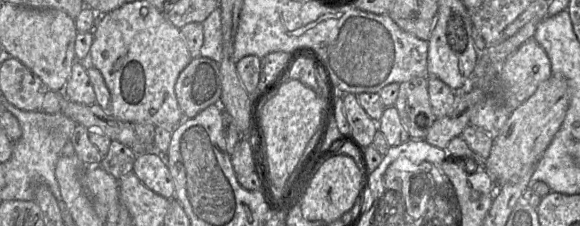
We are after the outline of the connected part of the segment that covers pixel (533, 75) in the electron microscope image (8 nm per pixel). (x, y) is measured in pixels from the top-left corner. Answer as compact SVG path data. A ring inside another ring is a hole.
M533 38L528 39L502 66L500 86L505 104L515 110L551 76L551 63L545 50Z

